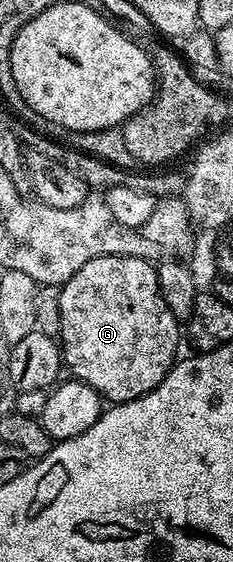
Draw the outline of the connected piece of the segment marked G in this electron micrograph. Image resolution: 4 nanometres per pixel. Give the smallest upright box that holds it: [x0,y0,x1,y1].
[59,257,179,403]

